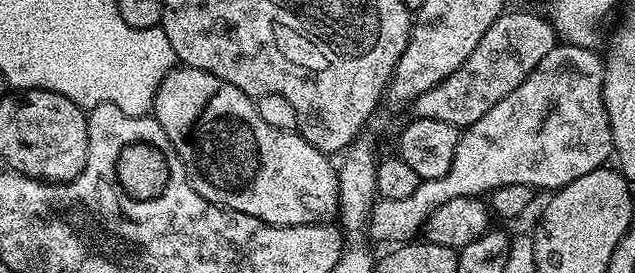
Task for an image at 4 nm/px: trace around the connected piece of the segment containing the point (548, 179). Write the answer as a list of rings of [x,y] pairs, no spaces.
[[[556,44],[555,49],[549,51],[549,55],[545,55],[537,67],[533,67],[521,87],[509,91],[509,95],[505,95],[505,99],[501,99],[493,111],[481,115],[477,123],[466,126],[460,132],[457,151],[446,175],[441,179],[420,181],[417,191],[413,191],[409,199],[376,200],[371,206],[370,240],[410,243],[422,234],[429,215],[452,199],[480,198],[490,195],[495,189],[513,184],[525,184],[533,191],[554,191],[573,183],[573,179],[581,179],[581,175],[589,175],[589,171],[604,168],[612,160],[615,144],[603,102],[604,58],[597,54],[595,49]]]

